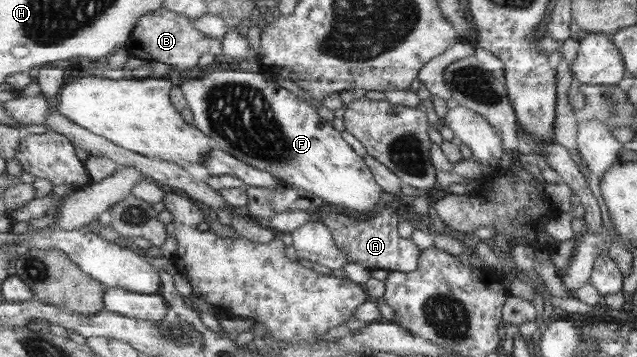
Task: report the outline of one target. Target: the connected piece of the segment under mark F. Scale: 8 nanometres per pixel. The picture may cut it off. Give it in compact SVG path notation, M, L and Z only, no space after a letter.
M224 66L202 78L189 78L180 86L193 114L194 124L214 139L214 148L224 149L254 168L270 172L286 185L297 186L324 199L326 204L342 206L353 214L368 217L376 212L382 202L382 190L375 174L367 166L364 157L342 138L342 134L323 119L315 107L282 88L277 80L271 80L260 70L244 72L234 66Z

